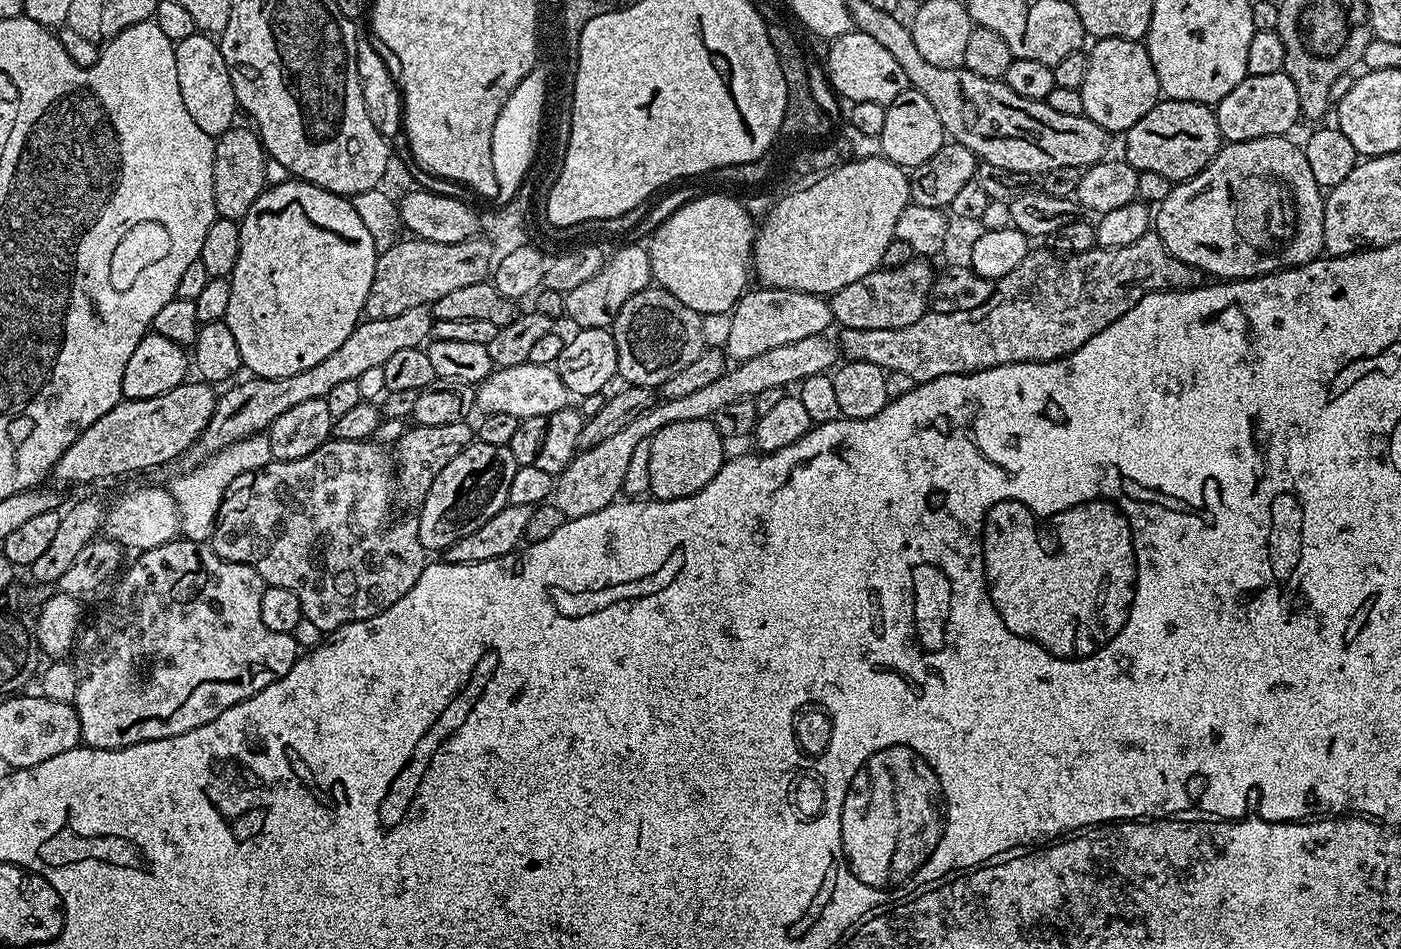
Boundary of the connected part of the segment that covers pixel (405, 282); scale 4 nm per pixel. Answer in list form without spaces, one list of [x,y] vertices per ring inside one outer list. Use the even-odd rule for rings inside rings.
[[[485,238],[462,242],[404,239],[397,239],[376,257],[374,282],[370,282],[370,294],[364,307],[364,316],[369,320],[394,318],[406,314],[406,310],[414,310],[414,306],[431,306],[445,294],[462,286],[474,286],[474,282],[485,279],[494,264],[491,244]]]

